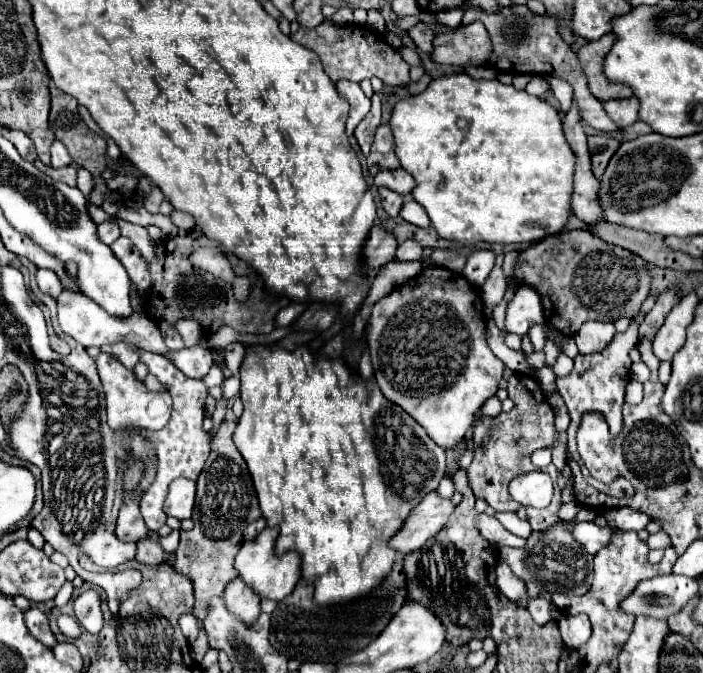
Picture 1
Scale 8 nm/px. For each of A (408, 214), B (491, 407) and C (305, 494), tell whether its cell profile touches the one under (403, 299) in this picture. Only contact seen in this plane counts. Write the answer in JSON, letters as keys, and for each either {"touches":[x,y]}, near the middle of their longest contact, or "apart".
{"A":"apart","B":{"touches":[485,401]},"C":{"touches":[409,414]}}

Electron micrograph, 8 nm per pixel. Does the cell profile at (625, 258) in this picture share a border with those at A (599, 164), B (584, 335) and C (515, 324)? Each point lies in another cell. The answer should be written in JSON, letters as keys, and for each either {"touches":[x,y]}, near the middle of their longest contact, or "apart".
{"A":"apart","B":{"touches":[591,320]},"C":{"touches":[540,297]}}

